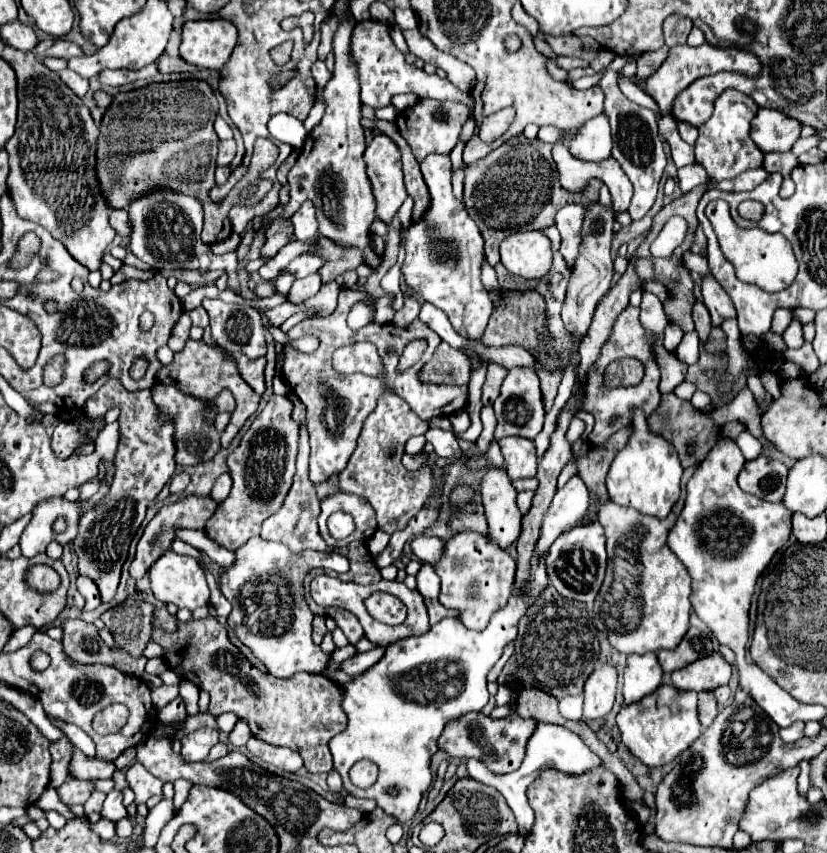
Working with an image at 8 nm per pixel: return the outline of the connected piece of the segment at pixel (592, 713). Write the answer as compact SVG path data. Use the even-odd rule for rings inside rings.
M610 664L598 666L584 686L584 720L606 716L614 706L616 670Z

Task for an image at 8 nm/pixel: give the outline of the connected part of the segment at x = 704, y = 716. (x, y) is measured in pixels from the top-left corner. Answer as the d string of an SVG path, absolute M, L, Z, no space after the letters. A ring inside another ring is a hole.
M712 692L698 694L698 718L700 718L702 728L708 728L712 720L716 718L716 698Z

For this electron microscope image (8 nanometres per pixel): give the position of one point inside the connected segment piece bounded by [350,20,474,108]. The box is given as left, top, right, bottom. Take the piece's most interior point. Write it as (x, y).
(383, 73)

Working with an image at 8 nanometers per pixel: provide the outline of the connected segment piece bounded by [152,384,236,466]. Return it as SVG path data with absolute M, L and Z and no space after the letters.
M156 384L156 386L152 386L152 398L158 406L160 416L170 418L170 422L174 424L176 462L182 466L194 466L194 464L202 464L202 462L212 460L212 456L220 450L220 434L216 432L214 422L212 422L212 426L206 426L206 418L202 418L202 406L206 406L206 402L214 402L214 406L218 406L218 414L220 412L234 412L236 402L234 402L234 396L230 394L230 390L222 390L212 400L204 400L204 398L196 398L190 394L182 394L174 386Z

